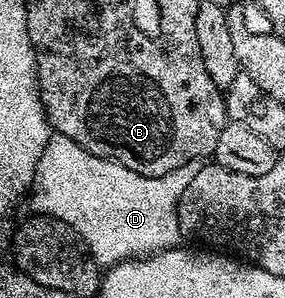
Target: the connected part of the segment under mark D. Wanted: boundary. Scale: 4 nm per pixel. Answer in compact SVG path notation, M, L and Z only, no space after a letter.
M52 135L44 147L44 155L40 155L40 163L36 163L36 175L28 190L28 202L35 214L55 217L72 227L90 253L97 253L101 261L118 264L120 261L141 259L152 253L161 253L164 249L175 248L183 240L178 226L178 204L180 195L184 195L184 187L192 183L199 167L199 162L190 161L163 177L145 177L136 171L128 171L128 167L120 163L84 151L84 147L72 143L72 139Z

